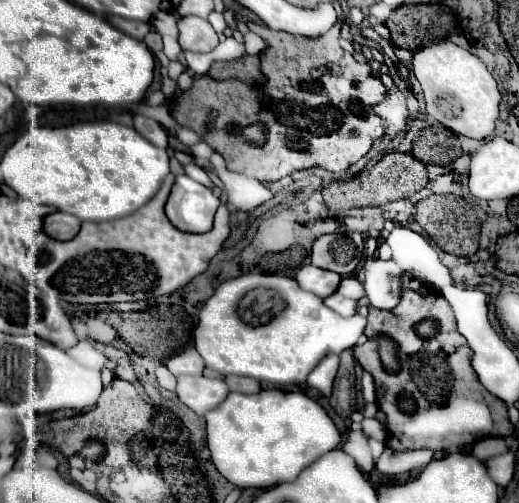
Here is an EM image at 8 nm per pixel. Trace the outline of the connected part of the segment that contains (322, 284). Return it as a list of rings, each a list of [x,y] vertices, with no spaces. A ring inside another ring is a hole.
[[[301,265],[295,273],[295,281],[305,291],[311,291],[311,293],[325,299],[337,291],[341,277],[335,275],[333,271],[323,271],[323,269],[313,267],[313,265]]]

